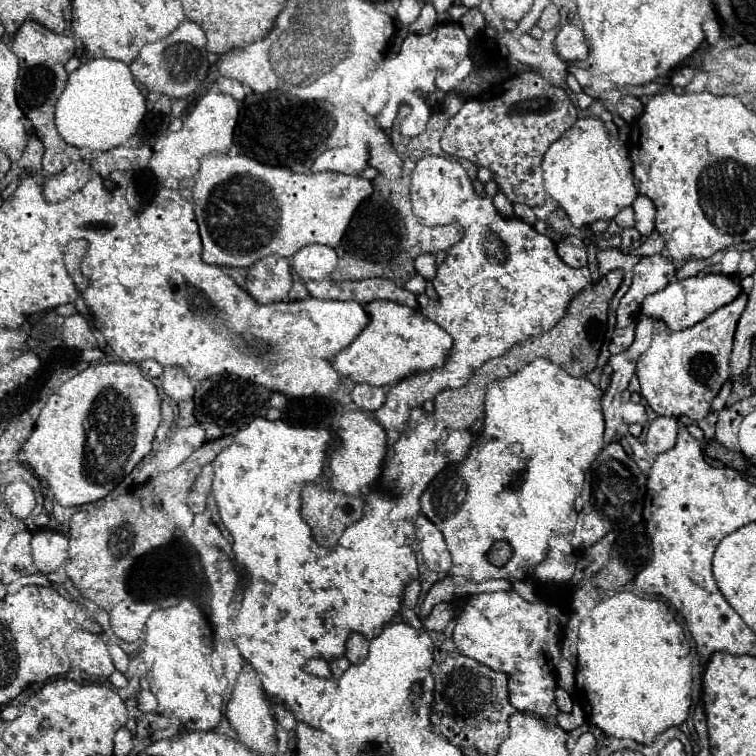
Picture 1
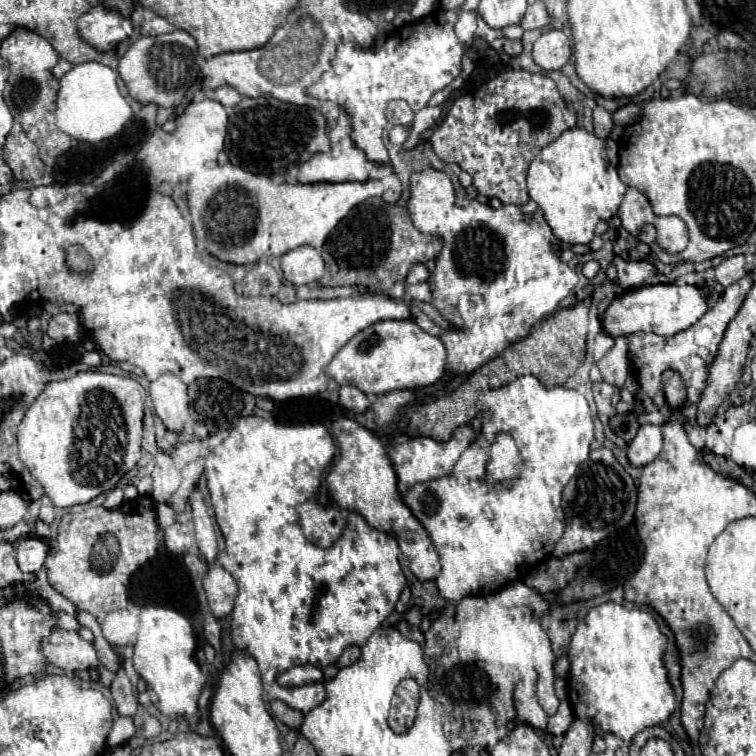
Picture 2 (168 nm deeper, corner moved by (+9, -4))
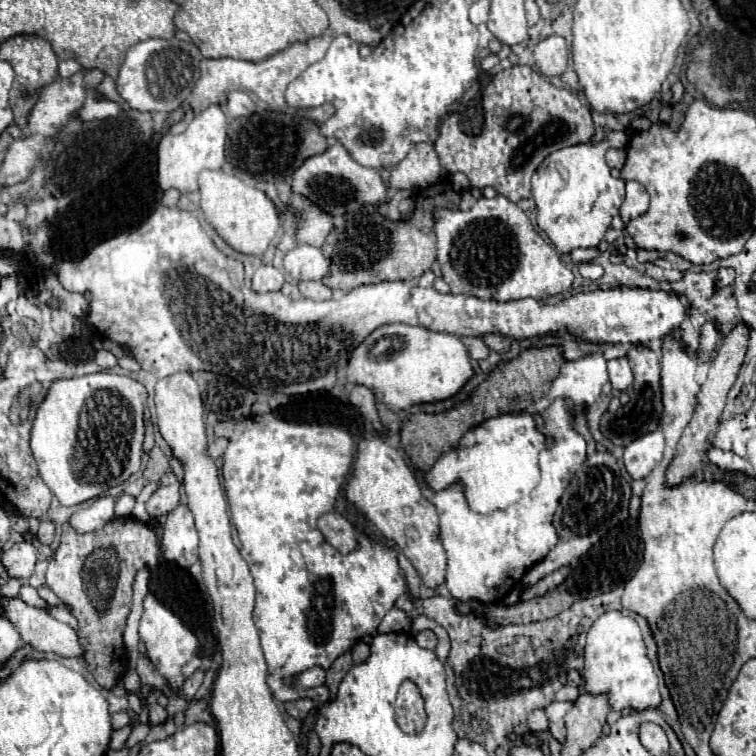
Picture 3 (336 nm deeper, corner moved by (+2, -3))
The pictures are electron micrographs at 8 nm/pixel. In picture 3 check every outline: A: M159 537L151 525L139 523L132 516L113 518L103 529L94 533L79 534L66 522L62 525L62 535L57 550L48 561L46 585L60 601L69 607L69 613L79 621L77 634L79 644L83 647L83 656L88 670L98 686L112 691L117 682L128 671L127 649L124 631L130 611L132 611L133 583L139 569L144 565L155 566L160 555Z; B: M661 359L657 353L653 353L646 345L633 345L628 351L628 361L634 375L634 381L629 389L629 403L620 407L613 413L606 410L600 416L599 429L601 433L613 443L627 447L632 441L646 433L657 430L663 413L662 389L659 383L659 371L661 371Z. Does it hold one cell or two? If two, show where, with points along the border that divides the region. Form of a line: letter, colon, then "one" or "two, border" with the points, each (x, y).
A: one
B: one

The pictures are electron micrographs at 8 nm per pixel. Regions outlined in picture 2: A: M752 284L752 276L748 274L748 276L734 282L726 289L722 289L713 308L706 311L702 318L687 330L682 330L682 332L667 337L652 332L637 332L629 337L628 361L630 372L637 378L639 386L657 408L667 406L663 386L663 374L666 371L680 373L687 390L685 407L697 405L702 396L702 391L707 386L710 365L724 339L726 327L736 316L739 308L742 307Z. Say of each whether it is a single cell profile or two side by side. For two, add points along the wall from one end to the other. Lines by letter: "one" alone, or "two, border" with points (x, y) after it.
A: one

